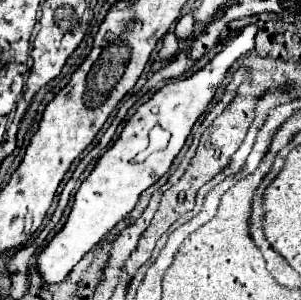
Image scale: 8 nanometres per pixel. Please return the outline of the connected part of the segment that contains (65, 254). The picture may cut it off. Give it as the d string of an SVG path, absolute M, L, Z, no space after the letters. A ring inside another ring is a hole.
M255 24L245 26L238 31L235 37L227 37L221 52L215 54L213 60L209 60L201 70L197 70L193 76L177 82L169 82L161 90L157 90L145 104L137 108L137 112L129 118L125 124L119 140L97 160L91 174L81 182L73 210L65 222L65 226L53 236L53 240L47 244L47 248L37 256L37 272L41 274L41 280L45 284L59 284L63 282L71 268L93 248L99 244L99 240L119 222L123 220L137 204L143 190L147 190L151 184L155 184L173 164L175 156L181 152L191 126L197 122L197 118L205 112L207 104L211 102L213 94L221 86L227 70L231 64L244 54L255 48L255 35L258 28ZM153 126L161 126L171 132L169 144L165 150L149 154L143 162L133 162L133 158L147 148L149 144L149 130Z

